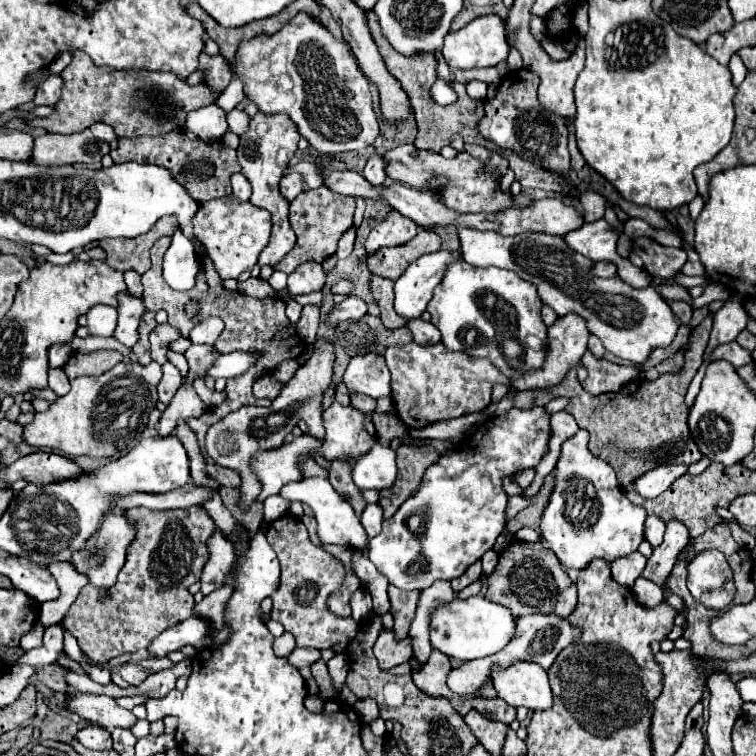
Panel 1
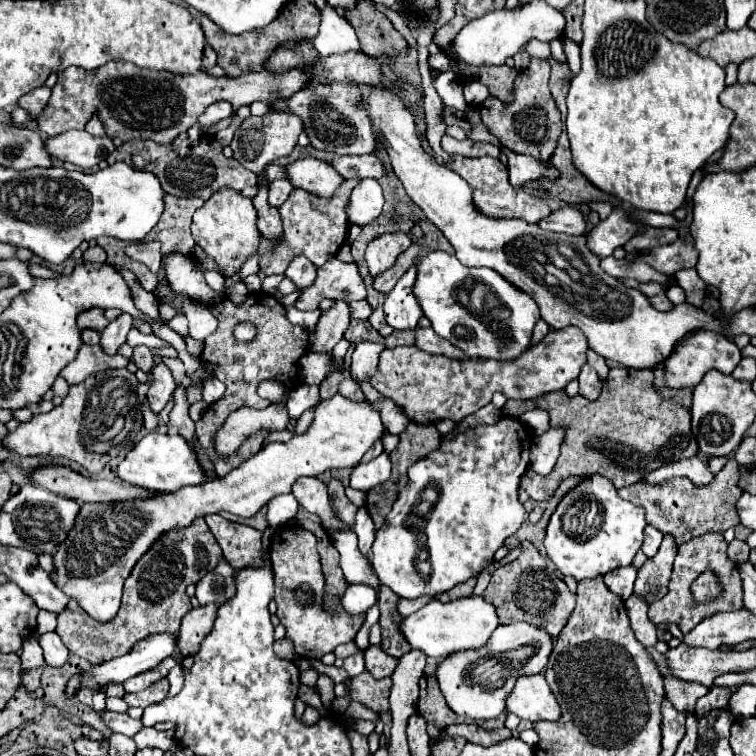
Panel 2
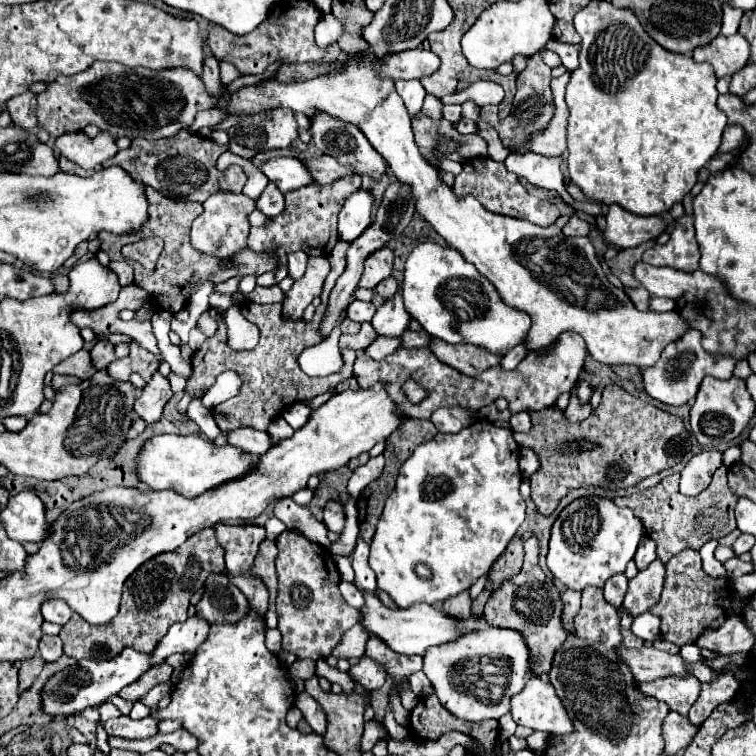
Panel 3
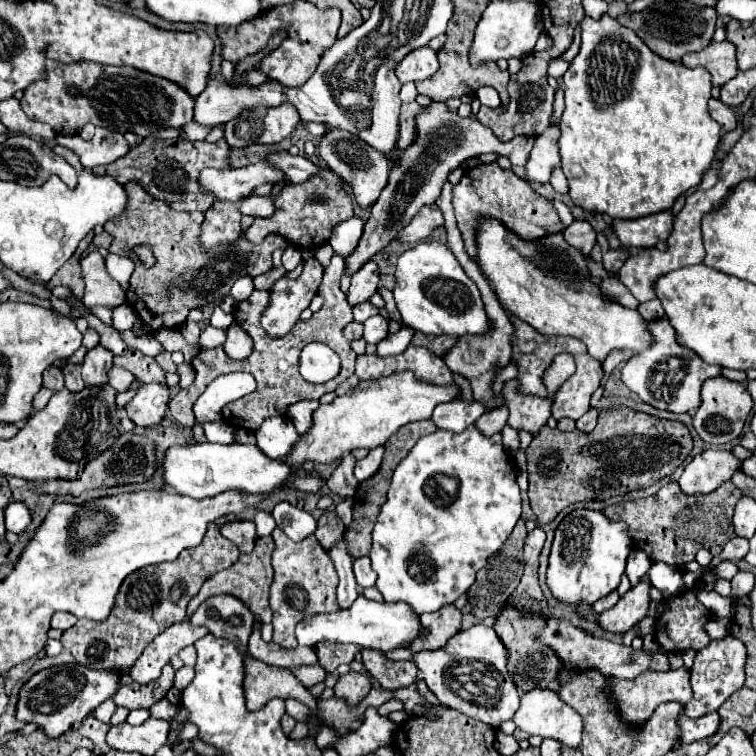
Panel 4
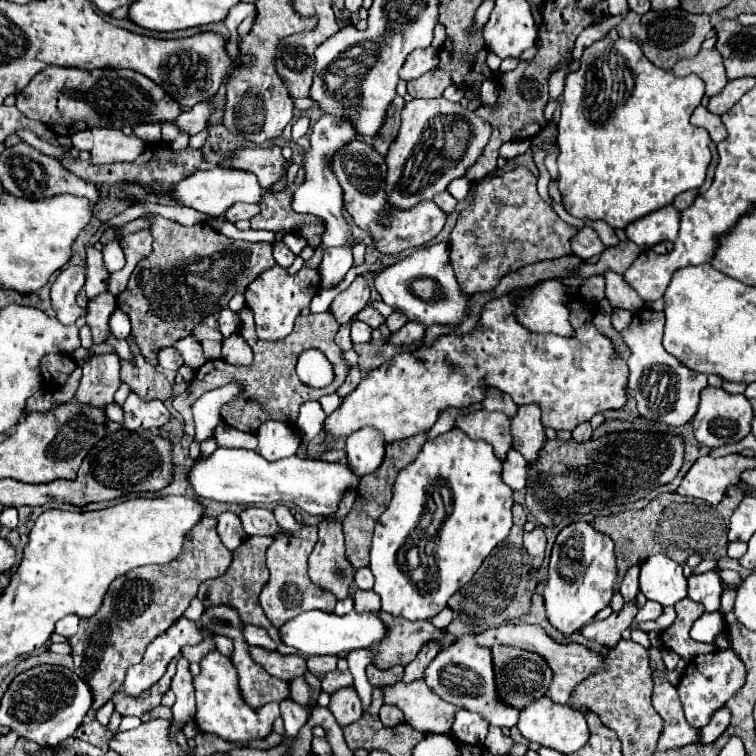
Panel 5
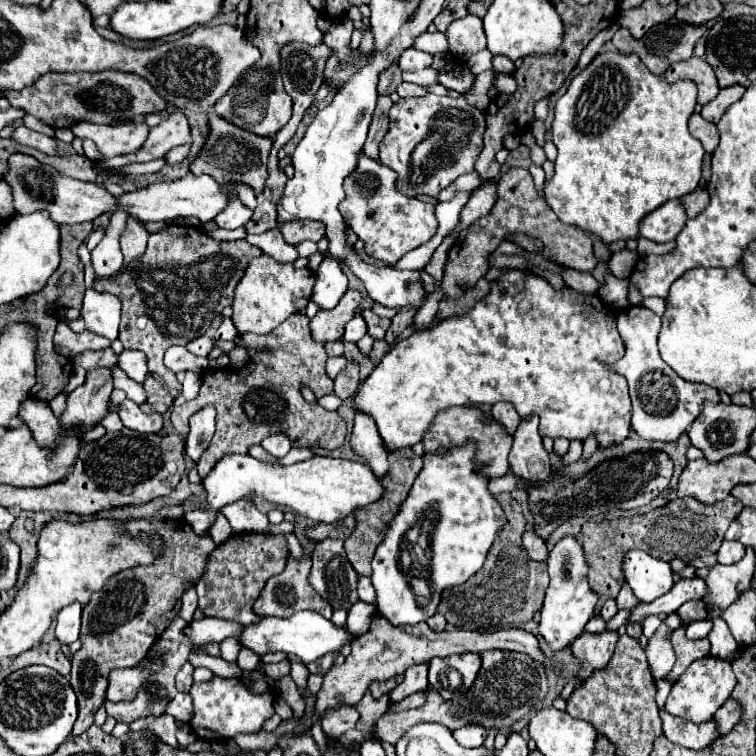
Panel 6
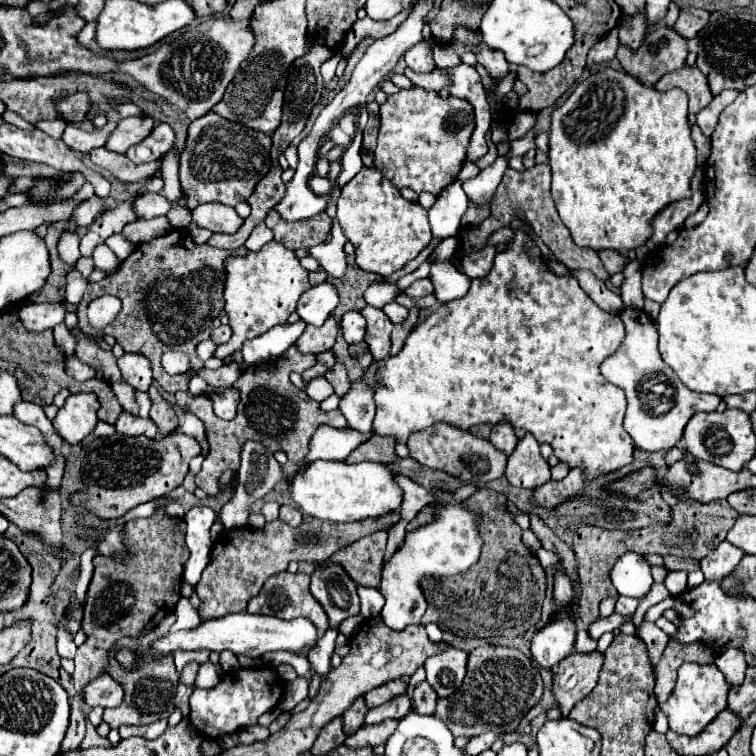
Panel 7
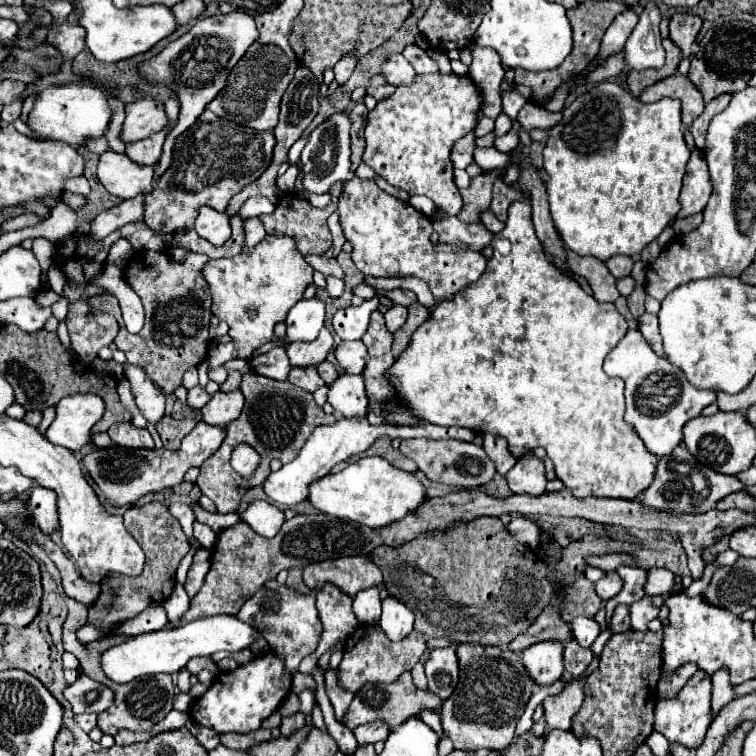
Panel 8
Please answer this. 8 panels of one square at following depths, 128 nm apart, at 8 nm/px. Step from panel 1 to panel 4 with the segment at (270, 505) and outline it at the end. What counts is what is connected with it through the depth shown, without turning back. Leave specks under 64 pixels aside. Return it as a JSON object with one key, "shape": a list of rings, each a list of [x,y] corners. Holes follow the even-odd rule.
{"shape":[[[288,502],[276,504],[272,510],[272,516],[274,516],[278,528],[296,542],[304,540],[306,536],[314,534],[314,530],[316,530],[316,520],[306,510],[298,510],[296,506],[292,506]]]}

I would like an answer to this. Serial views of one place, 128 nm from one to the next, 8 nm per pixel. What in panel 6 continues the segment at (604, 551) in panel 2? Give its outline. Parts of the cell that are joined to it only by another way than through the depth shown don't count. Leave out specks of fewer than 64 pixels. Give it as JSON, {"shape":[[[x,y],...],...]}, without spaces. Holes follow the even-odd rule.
{"shape":[[[572,536],[562,538],[548,554],[548,574],[550,574],[550,586],[546,590],[546,600],[540,610],[540,622],[538,632],[546,640],[546,644],[552,648],[552,652],[558,652],[572,644],[582,632],[586,622],[594,616],[594,606],[598,602],[598,596],[588,586],[588,564],[584,560],[584,552],[580,548],[580,542]]]}

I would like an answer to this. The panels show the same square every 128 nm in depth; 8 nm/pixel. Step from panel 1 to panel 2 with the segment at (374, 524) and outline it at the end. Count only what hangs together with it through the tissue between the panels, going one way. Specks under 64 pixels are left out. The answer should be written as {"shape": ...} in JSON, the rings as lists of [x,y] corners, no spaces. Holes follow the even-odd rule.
{"shape":[[[360,508],[358,514],[356,514],[354,532],[358,534],[358,548],[360,548],[360,552],[368,558],[372,542],[374,542],[374,524],[372,524],[372,520],[368,520],[368,510],[366,508]]]}

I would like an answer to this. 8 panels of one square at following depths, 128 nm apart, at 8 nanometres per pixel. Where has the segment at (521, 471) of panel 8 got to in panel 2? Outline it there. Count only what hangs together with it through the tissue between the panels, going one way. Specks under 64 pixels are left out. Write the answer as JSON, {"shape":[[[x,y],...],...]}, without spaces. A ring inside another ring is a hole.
{"shape":[[[562,328],[560,332],[548,332],[548,336],[528,348],[524,356],[516,360],[468,360],[454,362],[442,356],[432,356],[416,346],[386,348],[380,354],[378,370],[370,376],[370,384],[386,398],[394,400],[396,406],[416,424],[432,424],[442,418],[460,422],[462,418],[474,414],[482,406],[492,402],[494,392],[502,392],[506,398],[530,400],[540,398],[548,392],[564,390],[574,378],[578,378],[580,368],[586,364],[586,338],[578,328]]]}

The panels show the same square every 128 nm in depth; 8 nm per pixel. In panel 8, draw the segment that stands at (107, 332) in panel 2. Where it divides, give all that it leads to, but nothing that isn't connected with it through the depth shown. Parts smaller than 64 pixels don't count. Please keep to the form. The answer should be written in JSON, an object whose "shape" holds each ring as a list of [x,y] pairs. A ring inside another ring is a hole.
{"shape":[[[72,394],[56,404],[56,418],[46,430],[52,444],[72,452],[90,440],[90,428],[104,416],[104,400],[96,394]]]}

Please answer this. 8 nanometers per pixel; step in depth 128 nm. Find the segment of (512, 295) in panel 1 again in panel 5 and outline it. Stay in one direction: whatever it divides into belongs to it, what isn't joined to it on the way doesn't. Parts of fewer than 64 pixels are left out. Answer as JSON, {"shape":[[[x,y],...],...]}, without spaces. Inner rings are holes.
{"shape":[[[444,242],[432,244],[432,246],[422,246],[422,248],[416,248],[404,260],[388,266],[382,272],[372,274],[374,276],[374,288],[380,294],[382,302],[392,306],[396,312],[408,316],[408,320],[420,320],[426,326],[454,324],[454,322],[464,320],[464,316],[468,314],[468,310],[466,310],[468,298],[460,296],[460,286],[456,284],[456,278],[452,276],[452,266],[448,264],[448,254],[450,254],[450,248]],[[416,280],[418,282],[420,280],[432,280],[434,290],[430,294],[424,294],[424,298],[416,296],[416,292],[412,290],[412,284]]]}

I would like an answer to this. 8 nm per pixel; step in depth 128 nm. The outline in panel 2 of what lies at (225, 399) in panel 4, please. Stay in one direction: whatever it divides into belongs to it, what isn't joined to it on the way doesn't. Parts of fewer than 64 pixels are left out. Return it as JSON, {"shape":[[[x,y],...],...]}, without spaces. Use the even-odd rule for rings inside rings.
{"shape":[[[204,378],[202,400],[204,400],[206,404],[214,404],[216,400],[220,400],[220,398],[222,398],[224,390],[226,390],[226,386],[224,386],[220,380],[216,380],[216,378]]]}

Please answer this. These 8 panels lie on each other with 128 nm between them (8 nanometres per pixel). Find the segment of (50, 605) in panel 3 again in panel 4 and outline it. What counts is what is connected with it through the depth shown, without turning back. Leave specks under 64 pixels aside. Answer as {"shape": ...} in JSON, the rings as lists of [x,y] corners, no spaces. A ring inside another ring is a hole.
{"shape":[[[58,612],[56,616],[52,616],[52,628],[58,628],[58,630],[68,630],[76,624],[76,616],[68,614],[68,612]]]}

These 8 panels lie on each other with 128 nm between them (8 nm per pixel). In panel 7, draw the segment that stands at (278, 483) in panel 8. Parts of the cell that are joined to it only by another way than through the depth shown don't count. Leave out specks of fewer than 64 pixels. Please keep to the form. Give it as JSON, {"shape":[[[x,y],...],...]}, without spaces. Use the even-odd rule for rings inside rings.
{"shape":[[[320,426],[310,440],[310,450],[304,458],[304,466],[316,462],[316,460],[336,460],[342,462],[348,458],[352,450],[356,450],[360,444],[364,444],[374,432],[358,432],[352,428],[332,428],[332,426]]]}

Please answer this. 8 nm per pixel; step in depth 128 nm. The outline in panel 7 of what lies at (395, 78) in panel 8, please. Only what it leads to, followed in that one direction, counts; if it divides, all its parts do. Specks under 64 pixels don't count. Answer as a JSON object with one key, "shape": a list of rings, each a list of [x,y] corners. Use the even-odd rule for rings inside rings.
{"shape":[[[460,64],[460,66],[452,68],[452,70],[440,70],[440,68],[436,68],[436,70],[430,72],[430,74],[416,74],[416,72],[412,72],[410,68],[406,68],[406,70],[404,70],[404,76],[406,76],[414,86],[432,88],[432,90],[436,90],[436,92],[440,92],[444,86],[450,86],[450,90],[452,90],[454,96],[460,96],[460,98],[468,100],[468,102],[474,106],[476,128],[474,128],[474,134],[472,134],[472,138],[470,138],[466,162],[476,162],[476,158],[480,158],[480,156],[484,156],[484,154],[488,152],[488,146],[486,146],[484,136],[486,136],[486,132],[490,130],[492,118],[490,118],[490,110],[488,110],[488,102],[486,102],[486,90],[484,90],[484,86],[482,86],[482,82],[480,82],[480,76],[478,76],[476,68],[472,68],[472,66],[468,66],[468,64]]]}

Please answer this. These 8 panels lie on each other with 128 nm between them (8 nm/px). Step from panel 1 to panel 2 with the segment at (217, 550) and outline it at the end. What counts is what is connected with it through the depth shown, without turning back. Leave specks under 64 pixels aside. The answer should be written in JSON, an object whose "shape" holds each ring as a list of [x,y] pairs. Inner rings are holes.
{"shape":[[[220,562],[212,572],[208,572],[208,576],[204,576],[196,584],[196,598],[200,606],[206,604],[222,606],[224,602],[228,602],[236,594],[234,576],[236,572],[232,572],[232,568],[228,568],[228,564],[224,562]]]}

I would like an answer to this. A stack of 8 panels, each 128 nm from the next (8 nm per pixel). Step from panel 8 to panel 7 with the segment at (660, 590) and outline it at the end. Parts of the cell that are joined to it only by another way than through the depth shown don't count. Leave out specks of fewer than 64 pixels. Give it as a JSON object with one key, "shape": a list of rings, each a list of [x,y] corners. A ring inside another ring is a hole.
{"shape":[[[668,570],[664,578],[664,586],[670,594],[680,594],[686,590],[686,572],[684,570]]]}

